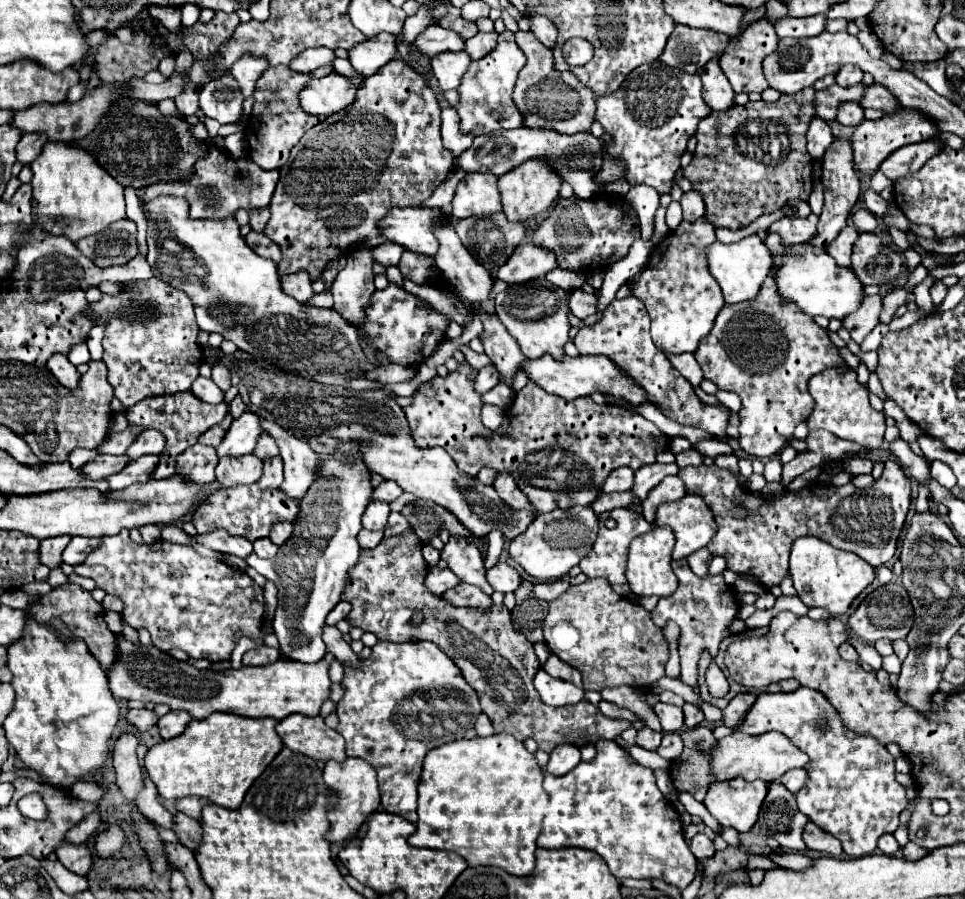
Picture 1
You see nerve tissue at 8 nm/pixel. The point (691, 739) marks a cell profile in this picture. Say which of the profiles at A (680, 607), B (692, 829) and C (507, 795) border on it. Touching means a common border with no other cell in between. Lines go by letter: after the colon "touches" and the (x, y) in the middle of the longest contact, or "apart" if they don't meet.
A: apart
B: apart
C: apart

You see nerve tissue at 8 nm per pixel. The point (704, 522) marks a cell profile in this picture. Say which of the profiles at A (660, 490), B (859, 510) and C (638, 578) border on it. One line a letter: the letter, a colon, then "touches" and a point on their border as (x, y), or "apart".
A: touches (664, 502)
B: touches (711, 510)
C: touches (674, 537)

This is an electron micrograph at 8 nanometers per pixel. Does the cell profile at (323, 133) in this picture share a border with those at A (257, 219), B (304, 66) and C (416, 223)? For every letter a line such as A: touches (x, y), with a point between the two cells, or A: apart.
A: touches (268, 218)
B: apart
C: touches (389, 211)

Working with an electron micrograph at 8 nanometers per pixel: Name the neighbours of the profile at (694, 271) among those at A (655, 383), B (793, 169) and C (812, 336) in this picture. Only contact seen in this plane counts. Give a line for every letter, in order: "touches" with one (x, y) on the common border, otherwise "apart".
A: touches (650, 323)
B: touches (709, 222)
C: touches (710, 330)

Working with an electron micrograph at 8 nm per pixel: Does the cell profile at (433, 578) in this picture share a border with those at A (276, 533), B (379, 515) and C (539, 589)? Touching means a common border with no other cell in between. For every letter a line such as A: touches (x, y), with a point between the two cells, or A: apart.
A: apart
B: apart
C: apart

